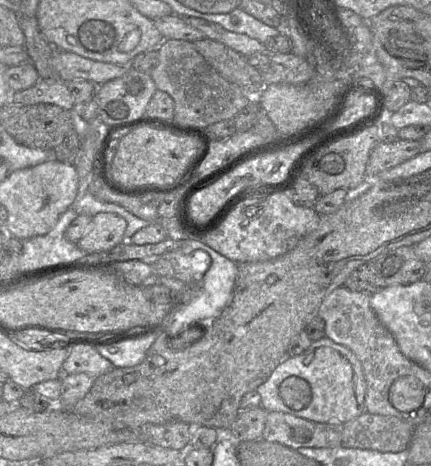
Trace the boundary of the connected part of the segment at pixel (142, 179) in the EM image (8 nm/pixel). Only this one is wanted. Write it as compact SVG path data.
M140 126L124 135L108 159L108 175L123 187L166 187L174 183L189 163L204 150L202 135L179 135L150 126Z

